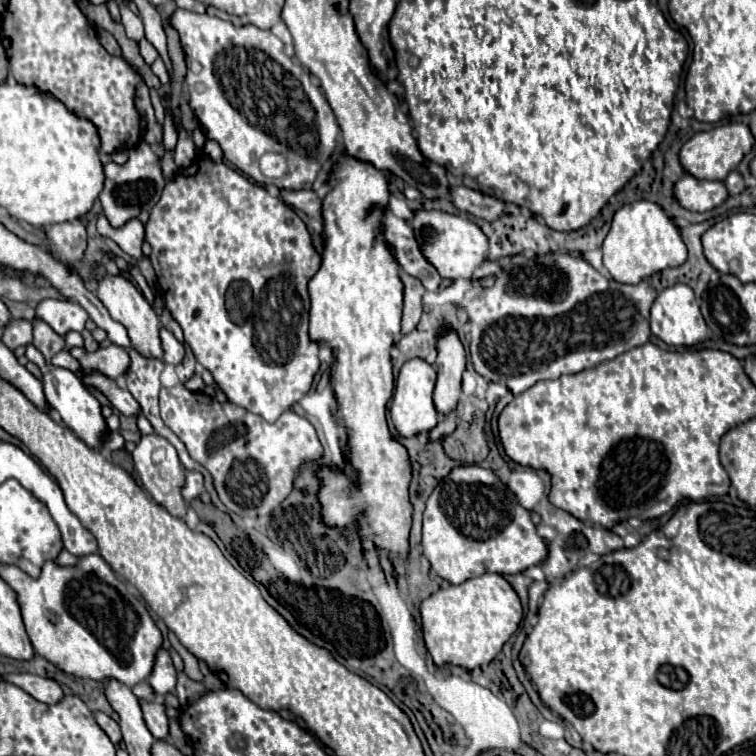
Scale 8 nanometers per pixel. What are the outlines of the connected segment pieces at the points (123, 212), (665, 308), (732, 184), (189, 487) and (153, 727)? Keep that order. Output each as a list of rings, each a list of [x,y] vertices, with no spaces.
[[[141,141],[137,147],[129,151],[129,161],[125,165],[117,163],[105,163],[105,187],[99,195],[99,201],[103,205],[103,213],[109,219],[113,227],[119,227],[131,217],[137,217],[141,211],[151,211],[153,205],[159,201],[161,191],[165,187],[165,177],[161,171],[161,159],[153,153],[151,145]]]
[[[673,285],[657,295],[651,307],[651,333],[671,347],[693,347],[709,339],[709,331],[695,301],[693,289],[687,289],[687,285]]]
[[[737,169],[731,171],[723,183],[725,183],[729,195],[739,195],[745,189],[745,181],[743,181],[743,177],[741,177],[741,173]]]
[[[185,471],[185,483],[181,487],[183,499],[189,503],[203,491],[203,475],[197,471]]]
[[[139,701],[141,705],[141,713],[143,713],[143,721],[147,725],[147,729],[151,731],[151,735],[155,739],[167,739],[167,713],[165,713],[165,705],[163,703],[155,703],[155,701]]]

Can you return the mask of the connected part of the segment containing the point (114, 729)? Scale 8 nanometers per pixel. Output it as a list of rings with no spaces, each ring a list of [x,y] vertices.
[[[95,711],[93,715],[95,715],[97,725],[107,733],[107,737],[109,737],[115,745],[117,745],[117,743],[121,743],[121,731],[119,731],[119,725],[117,725],[111,717],[107,717],[105,713],[101,713],[101,711]]]

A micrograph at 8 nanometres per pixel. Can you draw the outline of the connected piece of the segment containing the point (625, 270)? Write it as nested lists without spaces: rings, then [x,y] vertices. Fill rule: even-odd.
[[[635,201],[617,209],[613,225],[601,245],[603,265],[619,283],[639,283],[663,269],[679,267],[687,259],[687,247],[669,213],[651,201]]]

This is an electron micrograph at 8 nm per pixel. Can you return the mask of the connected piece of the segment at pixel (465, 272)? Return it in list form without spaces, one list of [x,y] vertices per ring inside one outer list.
[[[417,211],[411,221],[419,251],[437,269],[443,279],[471,279],[475,269],[489,259],[489,241],[477,223],[463,215],[449,215],[443,211]]]

